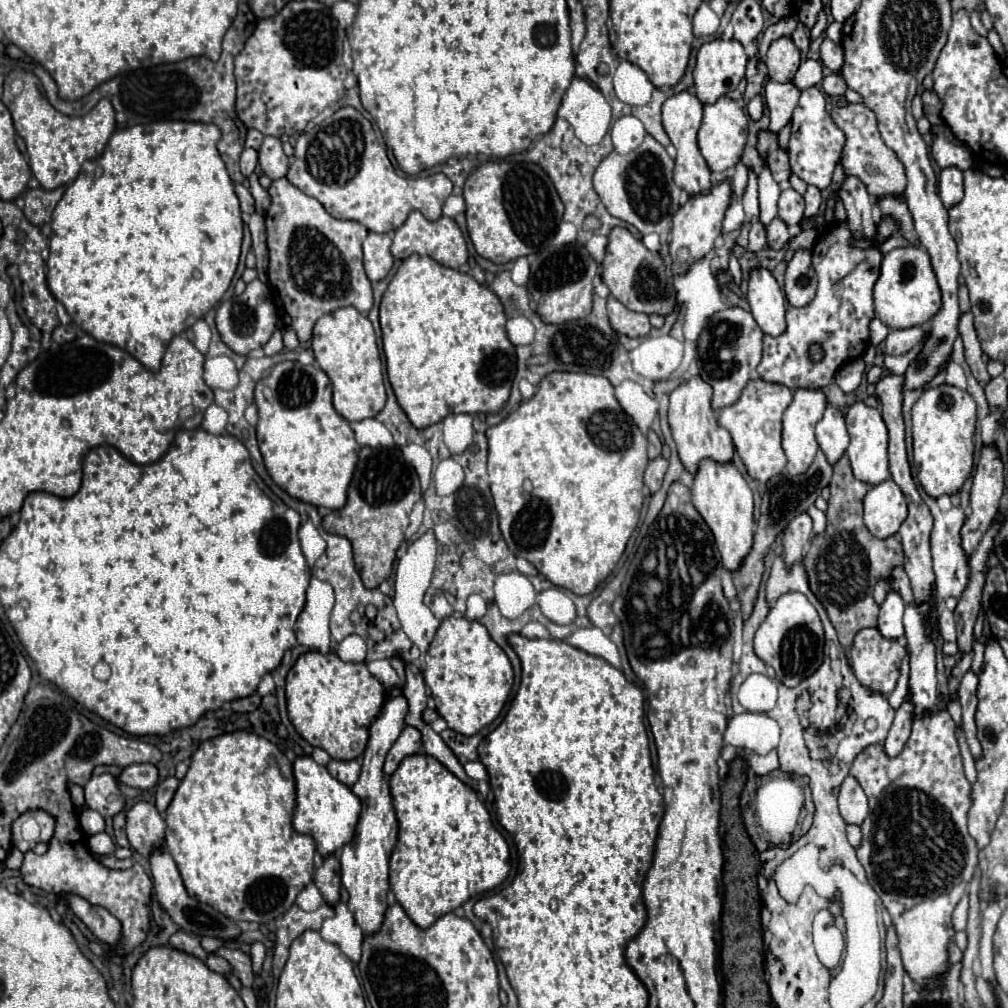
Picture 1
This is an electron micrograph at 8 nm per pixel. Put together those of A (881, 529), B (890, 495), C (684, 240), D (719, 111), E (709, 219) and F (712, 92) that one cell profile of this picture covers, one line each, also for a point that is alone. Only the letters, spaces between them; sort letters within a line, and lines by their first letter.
A B
C E
D
F

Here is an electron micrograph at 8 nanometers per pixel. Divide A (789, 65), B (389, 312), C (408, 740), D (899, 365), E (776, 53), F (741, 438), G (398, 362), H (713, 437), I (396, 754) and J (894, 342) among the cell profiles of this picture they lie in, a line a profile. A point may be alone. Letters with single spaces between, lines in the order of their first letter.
A E
B G
C I
D
F
H
J

